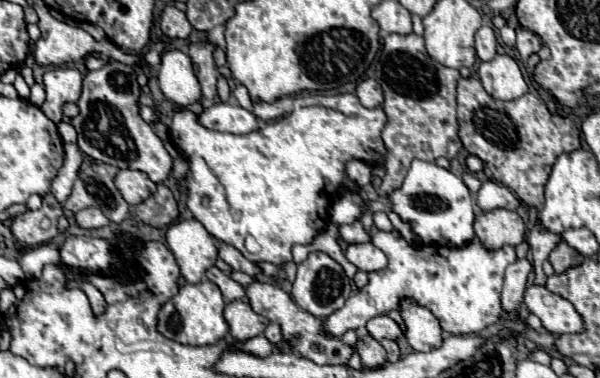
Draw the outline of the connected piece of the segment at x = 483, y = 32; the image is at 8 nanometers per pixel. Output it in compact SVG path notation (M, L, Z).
M482 26L476 32L476 54L480 60L492 60L496 56L496 34L490 26Z

